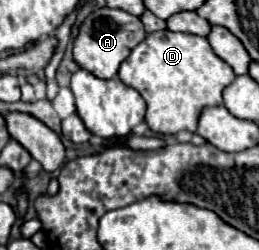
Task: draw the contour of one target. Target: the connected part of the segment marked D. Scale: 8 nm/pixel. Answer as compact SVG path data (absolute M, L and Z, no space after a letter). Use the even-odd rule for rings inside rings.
M170 30L148 34L132 50L132 54L122 62L118 76L124 84L128 84L140 92L140 96L146 100L146 106L148 106L146 124L150 126L152 132L164 134L164 136L166 134L172 136L180 130L196 132L200 112L208 106L220 106L224 102L222 100L224 88L230 86L236 78L236 74L232 74L232 68L226 62L220 62L220 58L216 58L216 54L214 54L214 50L206 38L196 38L192 34L176 34Z

